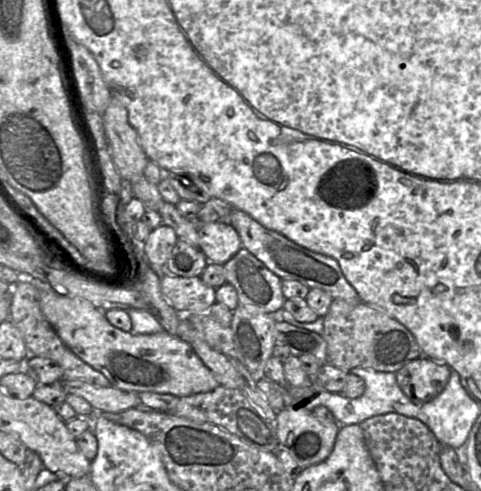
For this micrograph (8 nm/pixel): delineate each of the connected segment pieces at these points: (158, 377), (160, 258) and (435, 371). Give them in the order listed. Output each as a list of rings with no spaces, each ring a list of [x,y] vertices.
[[[49,285],[40,286],[40,307],[61,340],[84,362],[105,375],[111,386],[124,391],[156,392],[177,397],[209,392],[220,386],[192,346],[178,336],[162,331],[154,334],[135,334],[113,326],[105,311],[81,297],[68,297],[57,293]]]
[[[165,224],[153,229],[142,245],[143,252],[151,267],[159,274],[166,273],[165,265],[178,240],[170,226]]]
[[[426,356],[406,363],[395,372],[398,386],[414,403],[426,403],[437,397],[447,385],[450,367]]]

